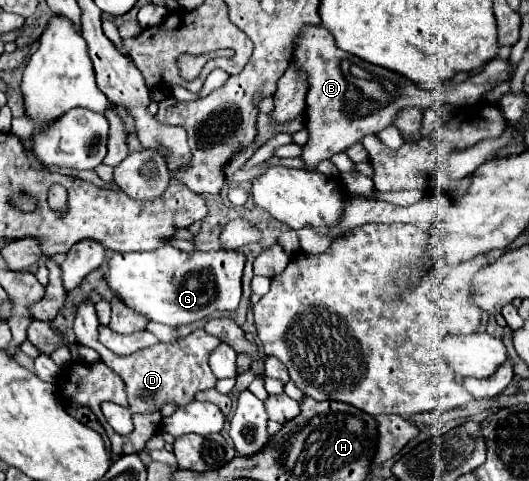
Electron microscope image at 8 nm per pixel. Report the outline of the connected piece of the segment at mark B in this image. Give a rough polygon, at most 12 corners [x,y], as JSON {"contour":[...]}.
{"contour":[[308,24],[290,64],[308,82],[308,170],[392,126],[406,106],[472,106],[512,74],[494,58],[424,90]]}

